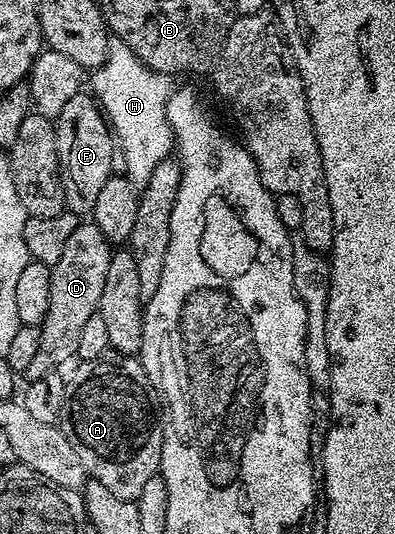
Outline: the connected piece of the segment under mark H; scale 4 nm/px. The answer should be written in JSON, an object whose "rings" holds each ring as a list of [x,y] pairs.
{"rings":[[[120,42],[110,43],[107,58],[100,66],[92,69],[91,76],[92,95],[105,113],[113,138],[120,141],[123,149],[127,161],[124,175],[131,186],[145,189],[147,182],[151,182],[151,174],[155,174],[155,166],[170,159],[175,148],[167,114],[170,77],[148,68],[127,45]]]}

